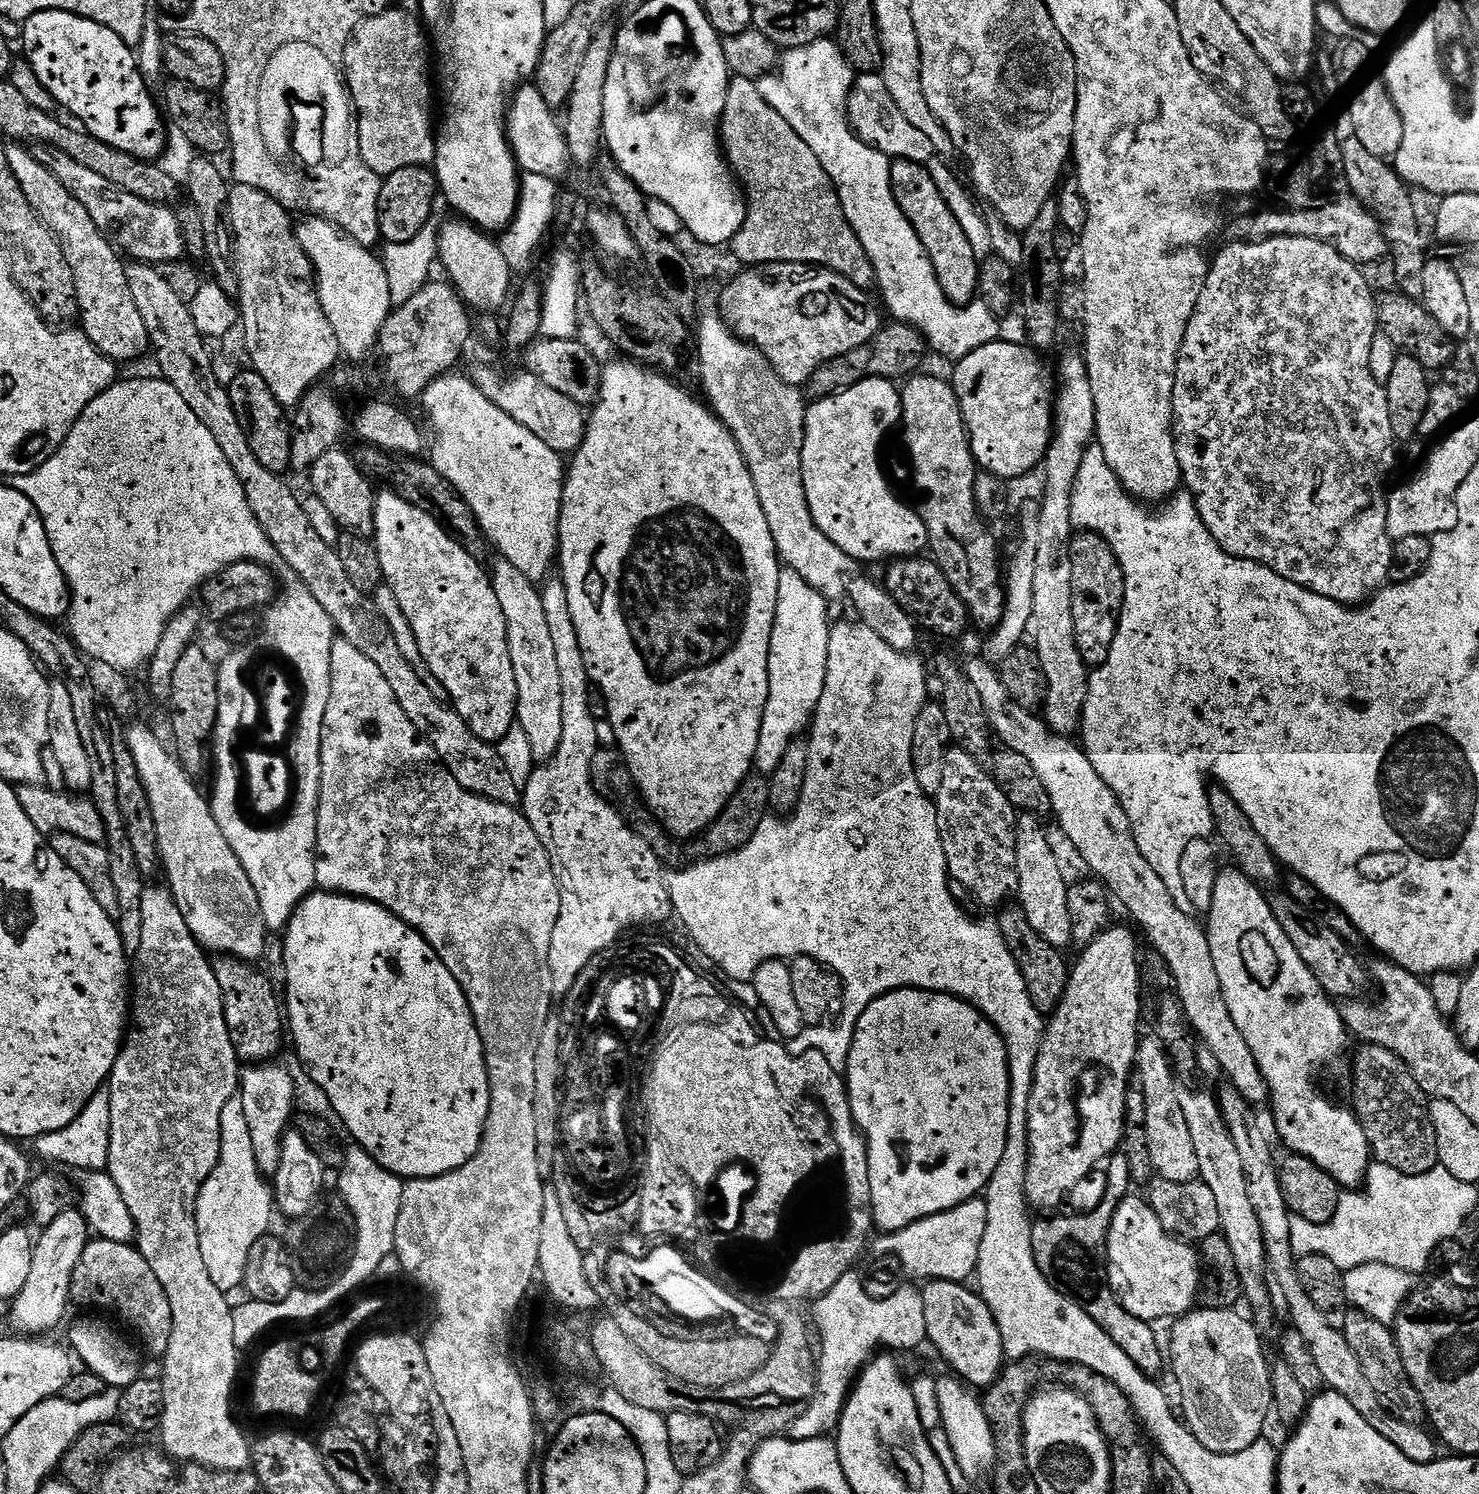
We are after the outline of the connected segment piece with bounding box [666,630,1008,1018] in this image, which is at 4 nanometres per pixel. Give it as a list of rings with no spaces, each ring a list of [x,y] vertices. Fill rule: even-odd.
[[[859,630],[860,632],[840,632],[836,637],[829,639],[826,644],[826,655],[824,657],[824,683],[820,686],[820,691],[814,697],[814,703],[810,708],[812,717],[812,733],[810,740],[804,751],[802,758],[802,766],[799,770],[799,778],[794,782],[794,786],[783,797],[781,804],[776,804],[773,808],[764,806],[755,813],[754,819],[748,825],[747,832],[740,837],[738,844],[740,849],[737,852],[728,852],[725,856],[720,856],[717,860],[704,860],[701,864],[696,864],[693,868],[684,868],[681,872],[667,873],[666,876],[666,900],[672,903],[672,908],[676,911],[676,916],[680,919],[679,927],[690,935],[696,936],[696,940],[700,940],[700,944],[704,944],[704,952],[708,952],[708,956],[716,956],[716,960],[720,960],[720,964],[724,964],[724,968],[728,968],[730,978],[734,982],[740,980],[747,981],[759,964],[765,964],[768,960],[777,958],[791,958],[794,956],[809,956],[824,965],[829,972],[838,977],[839,983],[842,985],[842,1004],[844,1000],[844,1008],[849,1012],[852,1018],[860,1015],[862,1009],[866,1007],[872,1000],[884,995],[886,992],[895,992],[898,988],[918,988],[922,992],[942,992],[945,996],[955,996],[957,1000],[963,1000],[964,1003],[970,1004],[978,1013],[985,1017],[991,1018],[995,1012],[1000,1012],[1000,1008],[996,1008],[996,972],[992,972],[992,968],[996,968],[996,964],[1000,964],[1000,960],[992,960],[992,952],[1005,952],[1008,948],[1004,945],[1003,935],[999,931],[996,932],[992,928],[987,928],[984,924],[979,924],[976,920],[971,920],[966,913],[960,909],[958,901],[952,897],[952,892],[948,889],[950,885],[950,877],[948,875],[948,863],[944,857],[944,851],[940,845],[940,823],[936,820],[936,802],[933,793],[929,789],[924,788],[917,778],[916,772],[912,768],[912,729],[916,718],[916,711],[920,705],[920,697],[922,695],[922,672],[915,668],[908,661],[909,657],[902,652],[896,652],[887,645],[882,638],[867,630]]]

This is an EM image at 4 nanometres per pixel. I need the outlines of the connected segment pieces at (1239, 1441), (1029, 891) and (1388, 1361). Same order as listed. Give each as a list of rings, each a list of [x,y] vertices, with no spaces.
[[[1226,1309],[1189,1310],[1175,1321],[1172,1341],[1166,1344],[1170,1368],[1176,1375],[1176,1388],[1180,1391],[1178,1408],[1188,1428],[1212,1452],[1234,1454],[1246,1450],[1261,1439],[1264,1419],[1269,1419],[1272,1407],[1272,1373],[1269,1361],[1264,1361],[1264,1348],[1260,1345],[1257,1325],[1251,1319],[1243,1320],[1239,1311]]]
[[[1036,826],[1020,828],[1020,837],[1016,847],[1016,873],[1018,884],[1015,895],[1020,896],[1022,915],[1034,926],[1034,930],[1048,944],[1057,950],[1063,950],[1072,944],[1072,915],[1068,909],[1069,886],[1058,874],[1054,857],[1044,841],[1041,829]]]
[[[1359,1310],[1349,1311],[1345,1315],[1342,1331],[1350,1350],[1354,1350],[1354,1358],[1358,1358],[1358,1366],[1362,1366],[1362,1374],[1366,1374],[1370,1386],[1374,1386],[1385,1405],[1398,1419],[1419,1425],[1425,1419],[1424,1403],[1406,1374],[1406,1366],[1402,1366],[1395,1331],[1389,1325]]]

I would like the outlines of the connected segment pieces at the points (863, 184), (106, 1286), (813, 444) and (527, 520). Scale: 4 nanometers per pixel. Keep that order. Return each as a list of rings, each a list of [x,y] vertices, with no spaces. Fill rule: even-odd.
[[[822,36],[818,40],[805,40],[799,44],[775,45],[764,67],[746,79],[752,97],[775,120],[782,122],[782,126],[786,126],[788,133],[804,147],[806,154],[810,154],[814,166],[818,166],[818,174],[822,174],[832,199],[836,220],[856,248],[859,267],[865,268],[869,276],[867,279],[879,288],[888,301],[889,309],[897,317],[923,326],[931,343],[935,347],[937,344],[944,352],[952,352],[951,354],[959,354],[988,340],[997,339],[1001,335],[1001,321],[979,294],[969,294],[963,300],[953,300],[933,282],[924,248],[888,193],[886,153],[863,140],[851,123],[844,124],[844,99],[847,98],[852,83],[858,79],[858,73],[848,60],[845,49],[834,41],[832,36]]]
[[[89,1239],[73,1271],[71,1303],[84,1308],[101,1308],[117,1316],[128,1328],[133,1328],[144,1339],[150,1351],[163,1354],[168,1348],[172,1333],[170,1298],[158,1282],[158,1274],[150,1270],[150,1262],[142,1258],[140,1249],[131,1243]]]
[[[861,376],[853,379],[852,384],[848,384],[845,388],[837,390],[836,395],[830,396],[826,392],[820,392],[817,396],[807,397],[806,409],[800,418],[800,469],[798,470],[798,486],[802,494],[802,506],[806,518],[810,522],[810,526],[823,538],[831,548],[841,552],[843,556],[849,560],[860,560],[864,564],[880,566],[886,562],[893,563],[894,561],[905,562],[908,559],[923,557],[930,548],[930,537],[928,527],[921,522],[919,516],[911,507],[903,508],[890,493],[884,489],[884,484],[880,481],[880,472],[876,469],[876,439],[880,436],[880,431],[887,426],[888,423],[893,423],[894,417],[897,415],[900,403],[896,397],[897,385],[891,379],[882,376]]]
[[[456,367],[441,370],[434,378],[427,380],[423,384],[423,389],[419,391],[414,399],[415,413],[418,415],[419,428],[426,438],[426,446],[428,447],[428,464],[433,472],[440,477],[441,481],[451,491],[459,494],[466,502],[466,506],[474,514],[474,518],[478,522],[478,526],[482,530],[482,534],[486,534],[486,542],[493,557],[504,563],[511,571],[517,574],[532,574],[539,569],[542,561],[545,559],[544,547],[550,544],[550,513],[554,508],[554,497],[558,492],[558,460],[555,460],[553,449],[549,448],[546,442],[542,442],[542,438],[538,438],[538,434],[530,434],[530,430],[526,430],[526,426],[518,426],[518,422],[506,418],[506,414],[502,414],[498,410],[494,410],[494,406],[490,406],[490,402],[486,402],[486,398],[482,398],[482,394],[478,394],[478,390],[474,390],[474,386],[470,386],[470,382],[466,382],[460,377],[460,372]]]

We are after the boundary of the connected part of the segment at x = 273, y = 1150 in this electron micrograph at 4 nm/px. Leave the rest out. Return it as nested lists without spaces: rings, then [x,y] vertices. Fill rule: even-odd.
[[[256,1062],[245,1067],[240,1074],[238,1097],[242,1102],[246,1126],[249,1127],[250,1151],[261,1169],[271,1169],[280,1158],[280,1141],[284,1137],[288,1119],[292,1116],[292,1099],[296,1084],[292,1076],[277,1062]]]

